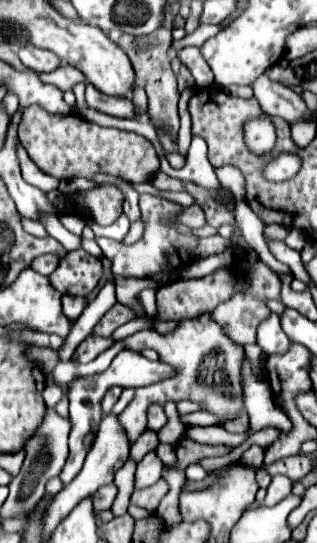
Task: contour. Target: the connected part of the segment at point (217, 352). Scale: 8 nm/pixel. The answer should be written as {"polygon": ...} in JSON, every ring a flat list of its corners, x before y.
{"polygon":[[201,314,195,318,181,320,175,330,169,334,157,334,155,330,141,330,127,338,127,348,131,350,143,350,153,348,159,354,159,362,167,364,175,370,171,378,159,380,151,386,143,386,137,390,137,402,131,402,121,414,119,420,123,422,129,440,135,442,135,438,145,430,147,426,147,410,151,404,165,406,167,402,179,402,179,400,191,400,195,404,201,404,205,412,211,412,219,418,219,424,225,424,227,420,233,420,243,414,243,360,245,350,241,344,233,342,225,328,211,318,211,314]]}

